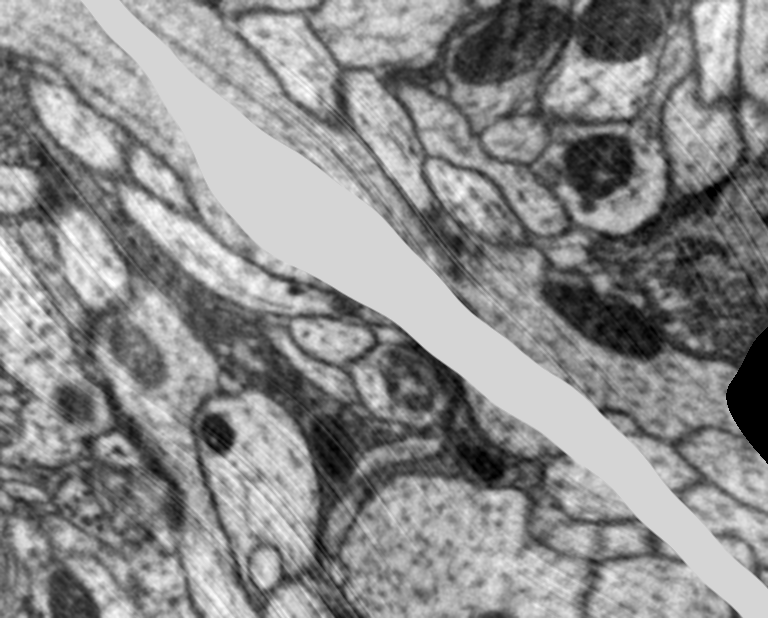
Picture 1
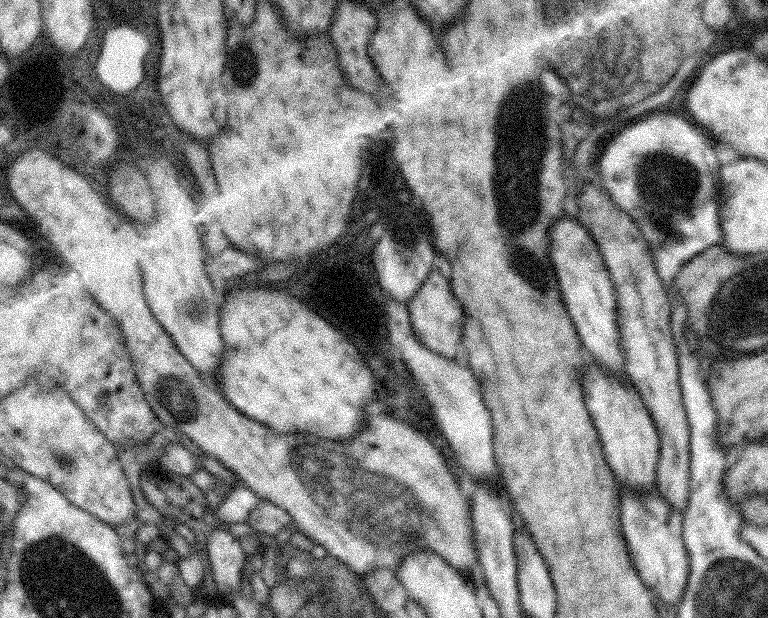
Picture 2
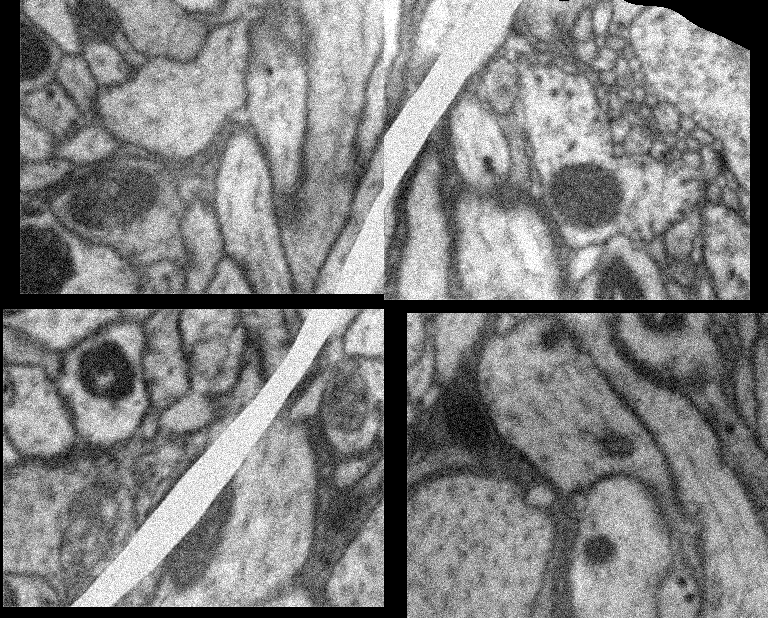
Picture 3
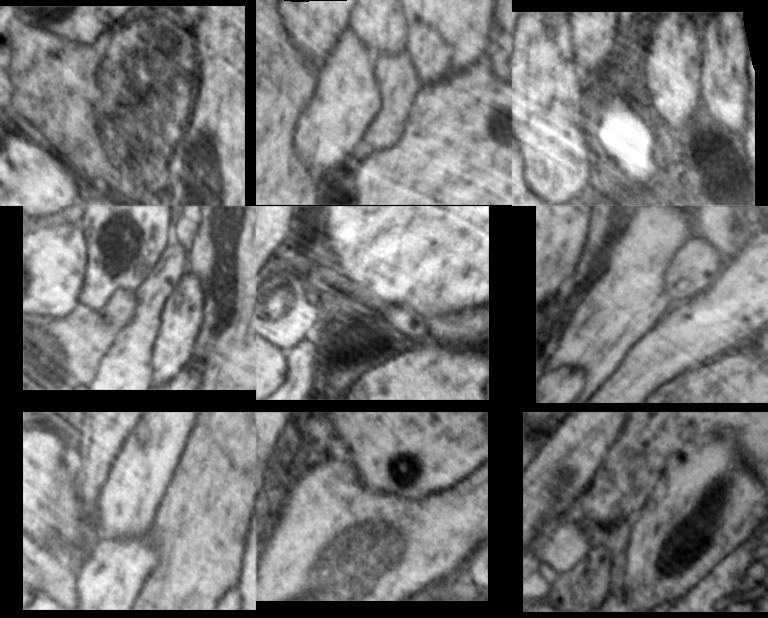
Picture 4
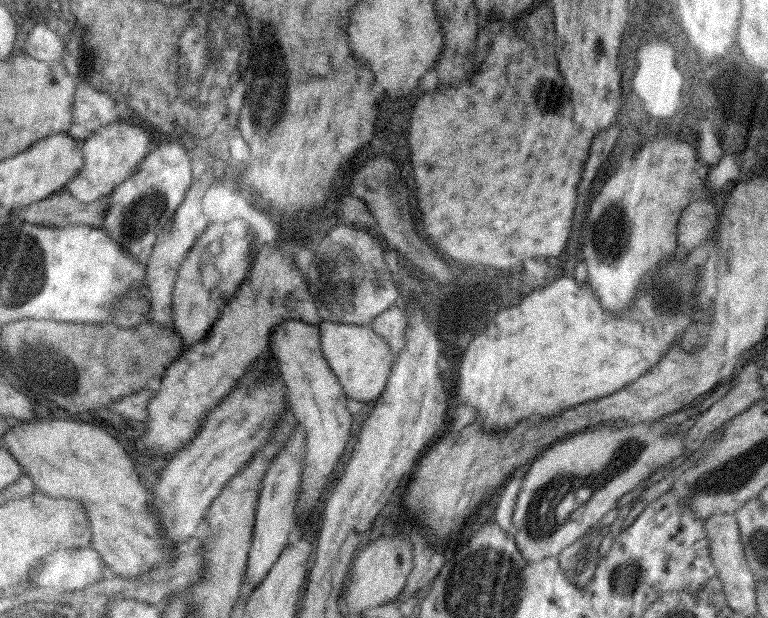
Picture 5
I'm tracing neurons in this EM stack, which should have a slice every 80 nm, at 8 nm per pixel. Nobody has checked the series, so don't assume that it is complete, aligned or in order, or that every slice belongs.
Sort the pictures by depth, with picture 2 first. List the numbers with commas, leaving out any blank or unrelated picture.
2, 4, 1, 3, 5

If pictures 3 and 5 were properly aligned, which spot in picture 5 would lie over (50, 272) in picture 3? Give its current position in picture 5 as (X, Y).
(22, 273)

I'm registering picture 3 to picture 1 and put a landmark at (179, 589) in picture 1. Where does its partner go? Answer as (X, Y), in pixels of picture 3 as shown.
(708, 408)

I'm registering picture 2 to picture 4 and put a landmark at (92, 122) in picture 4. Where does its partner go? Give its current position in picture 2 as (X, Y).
(636, 48)

